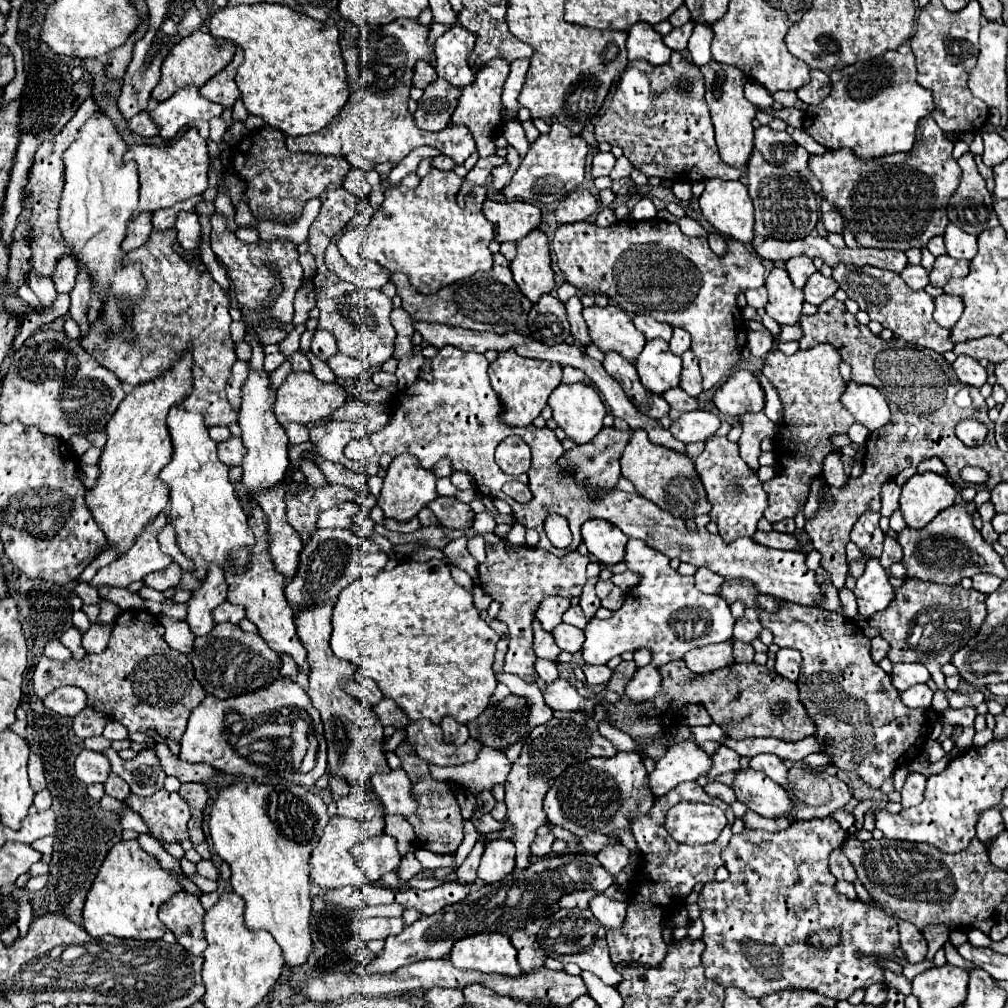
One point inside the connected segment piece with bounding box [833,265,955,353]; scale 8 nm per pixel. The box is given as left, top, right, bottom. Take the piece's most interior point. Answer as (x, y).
(882, 294)

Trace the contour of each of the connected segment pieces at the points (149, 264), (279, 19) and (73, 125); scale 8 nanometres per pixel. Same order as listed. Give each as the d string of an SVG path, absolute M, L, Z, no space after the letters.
M153 229L149 241L127 255L131 261L141 261L141 271L149 281L147 299L135 303L137 307L131 307L131 303L103 305L101 317L91 325L91 333L81 339L81 345L131 387L157 379L191 351L193 389L185 399L185 405L189 405L187 411L201 413L207 427L229 427L237 423L241 411L239 407L231 407L225 395L227 379L237 360L235 343L229 335L229 293L207 271L199 273L173 245L179 245L175 229Z
M257 3L219 9L211 17L209 31L213 37L225 37L243 47L245 61L235 81L245 109L285 135L299 137L321 131L347 103L349 85L335 25L325 27L279 3Z
M89 97L85 103L81 103L81 107L77 109L77 113L73 115L73 119L61 129L59 135L55 135L51 141L43 141L39 145L39 149L35 151L33 157L33 167L29 171L29 181L25 187L25 197L31 205L31 219L29 219L29 227L31 227L31 235L29 239L29 247L33 251L29 265L35 273L43 275L43 277L51 277L59 259L67 255L67 247L63 247L63 239L59 235L59 227L57 227L57 207L59 207L59 197L63 191L63 161L61 155L63 151L73 143L79 127L99 109L99 105L95 103L93 97Z

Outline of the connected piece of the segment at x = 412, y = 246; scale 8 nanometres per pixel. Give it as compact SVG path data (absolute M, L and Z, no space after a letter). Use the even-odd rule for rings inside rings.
M431 169L415 189L405 185L387 189L383 203L365 229L363 255L391 273L405 273L409 283L423 295L435 295L439 289L459 279L491 269L489 243L495 229L481 213L485 189L473 189L467 195L465 207L459 207L455 195L461 183L463 177L455 171Z

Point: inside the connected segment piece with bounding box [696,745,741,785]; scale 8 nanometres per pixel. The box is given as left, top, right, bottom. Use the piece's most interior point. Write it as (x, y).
(725, 759)

